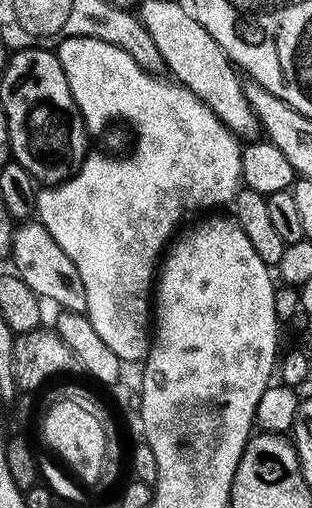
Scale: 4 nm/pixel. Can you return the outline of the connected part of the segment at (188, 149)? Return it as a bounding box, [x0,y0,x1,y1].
[35,36,242,362]

